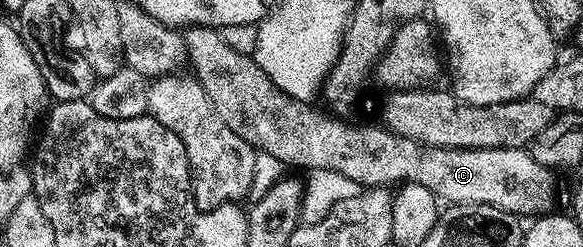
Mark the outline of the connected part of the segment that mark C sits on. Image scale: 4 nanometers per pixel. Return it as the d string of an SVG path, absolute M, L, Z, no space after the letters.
M197 25L188 28L183 33L183 42L187 44L187 58L190 64L195 64L193 76L199 85L205 91L205 95L209 95L209 103L213 103L215 113L221 115L221 119L225 119L225 123L229 127L229 131L233 131L237 135L241 135L241 139L245 139L245 143L252 145L260 154L272 157L275 161L280 161L283 165L296 165L302 171L310 171L313 169L328 169L329 171L337 171L337 175L345 175L345 179L353 179L353 183L357 183L360 187L395 187L400 183L409 185L420 185L425 187L440 202L447 205L496 205L510 213L516 213L521 219L534 219L540 215L546 215L556 208L555 205L555 177L556 174L550 169L546 169L541 163L537 163L537 159L531 157L527 149L446 149L445 147L433 147L432 145L422 145L413 139L405 139L396 133L390 133L388 129L384 129L382 124L375 125L350 125L347 119L339 115L332 115L330 112L322 113L310 101L302 101L301 99L293 99L293 95L285 95L285 91L281 91L281 87L277 87L273 83L273 79L269 79L269 75L265 75L265 71L261 71L261 67L256 63L254 56L238 53L225 38L222 37L220 30L215 27L205 25Z

